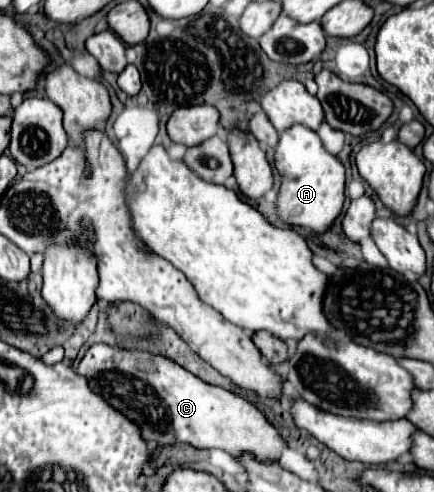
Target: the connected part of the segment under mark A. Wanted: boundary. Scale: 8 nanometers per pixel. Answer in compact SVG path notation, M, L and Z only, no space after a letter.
M293 125L279 135L275 149L275 169L279 171L277 217L289 227L303 227L315 233L331 229L345 203L345 167L321 143L319 135L307 127Z

